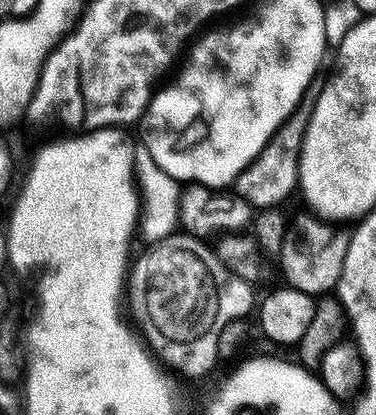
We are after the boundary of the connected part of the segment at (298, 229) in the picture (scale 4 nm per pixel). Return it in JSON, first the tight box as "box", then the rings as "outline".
{"box":[284,214,350,298],"outline":[[[316,214],[308,215],[294,219],[289,225],[289,233],[285,235],[284,283],[290,288],[306,292],[308,296],[320,298],[324,292],[332,293],[336,289],[339,274],[343,274],[343,258],[347,258],[350,233]]]}

